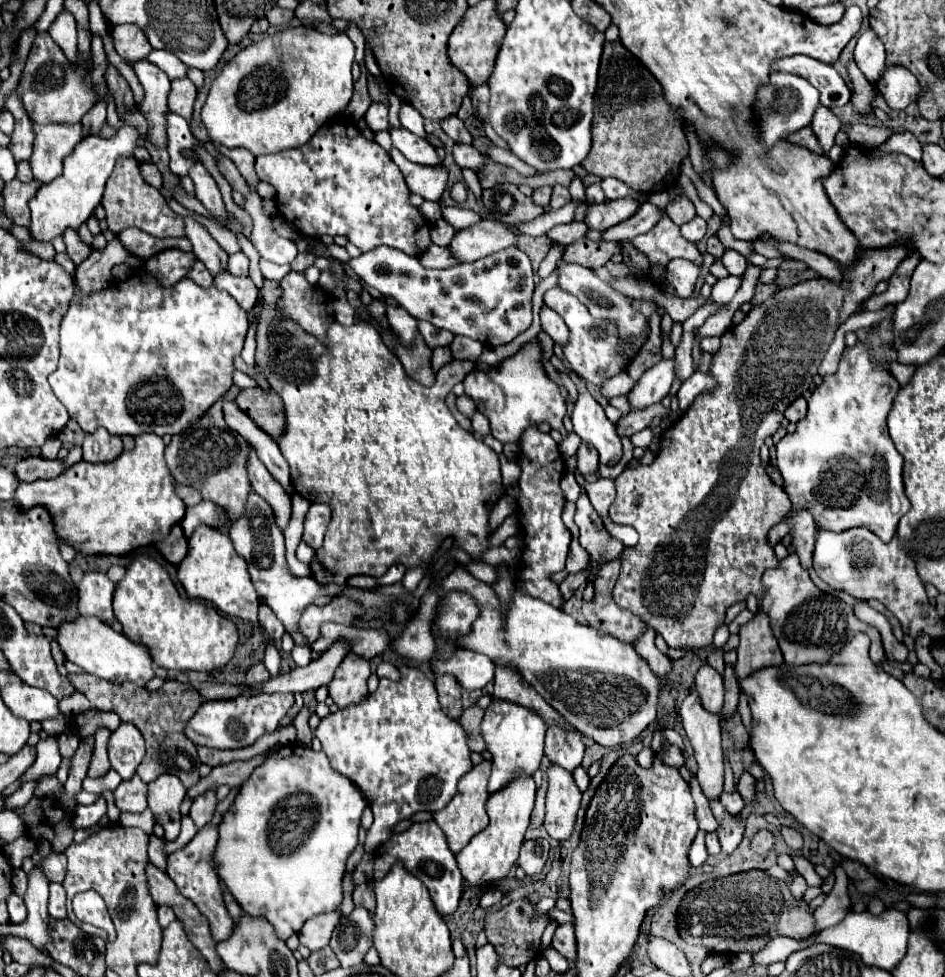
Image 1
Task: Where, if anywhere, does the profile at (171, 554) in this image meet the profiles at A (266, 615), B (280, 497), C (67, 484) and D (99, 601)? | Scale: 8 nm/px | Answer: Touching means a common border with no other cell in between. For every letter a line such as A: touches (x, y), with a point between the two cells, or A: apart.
A: apart
B: apart
C: touches (166, 534)
D: apart

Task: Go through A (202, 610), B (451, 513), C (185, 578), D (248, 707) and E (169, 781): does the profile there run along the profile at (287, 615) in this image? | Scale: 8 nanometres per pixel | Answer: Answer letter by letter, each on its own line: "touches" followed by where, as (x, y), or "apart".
A: apart
B: touches (326, 585)
C: touches (246, 567)
D: apart
E: apart

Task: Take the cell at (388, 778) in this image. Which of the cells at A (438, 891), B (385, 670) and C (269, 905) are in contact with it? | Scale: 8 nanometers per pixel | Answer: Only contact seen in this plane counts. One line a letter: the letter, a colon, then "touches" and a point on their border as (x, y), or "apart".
A: touches (381, 844)
B: touches (390, 678)
C: touches (345, 776)

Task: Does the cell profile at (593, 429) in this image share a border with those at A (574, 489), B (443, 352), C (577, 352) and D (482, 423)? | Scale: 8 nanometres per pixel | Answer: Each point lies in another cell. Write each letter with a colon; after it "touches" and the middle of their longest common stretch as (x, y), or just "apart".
A: apart
B: apart
C: touches (579, 376)
D: apart

